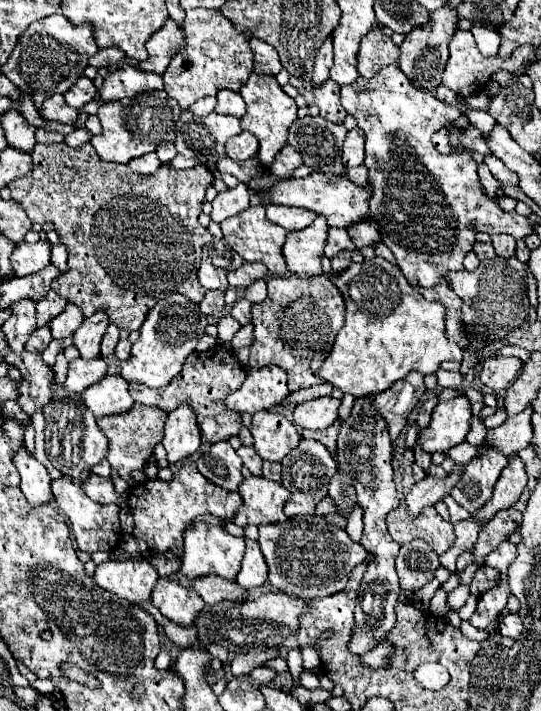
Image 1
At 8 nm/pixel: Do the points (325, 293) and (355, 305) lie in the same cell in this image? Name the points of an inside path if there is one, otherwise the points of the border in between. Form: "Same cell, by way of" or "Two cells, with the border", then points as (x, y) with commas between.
Two cells, with the border (320, 377), (317, 375), (317, 371), (332, 351), (336, 336), (345, 322), (344, 299), (340, 291), (334, 286), (333, 281), (329, 279), (329, 275)

